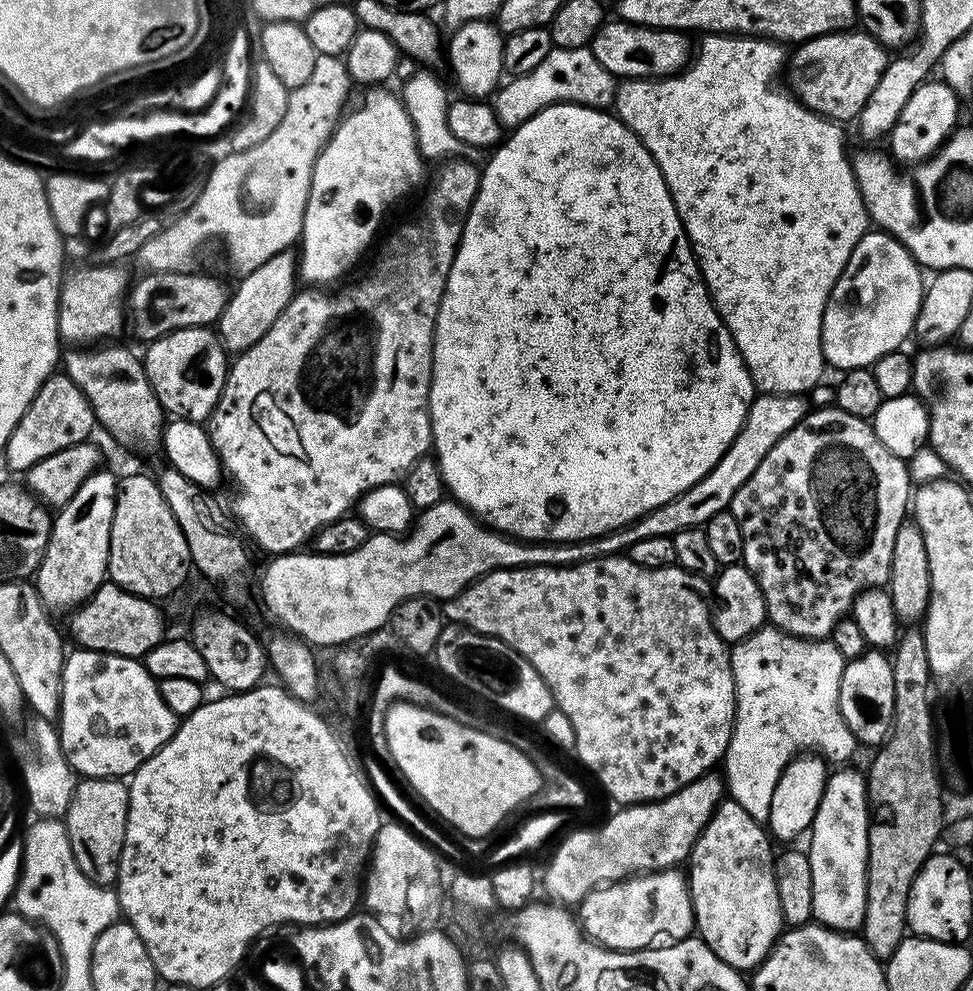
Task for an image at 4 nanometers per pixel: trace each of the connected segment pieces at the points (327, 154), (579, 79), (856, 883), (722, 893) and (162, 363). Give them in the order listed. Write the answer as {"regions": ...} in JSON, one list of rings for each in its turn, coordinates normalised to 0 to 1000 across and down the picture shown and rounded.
{"regions":[[[[382,87],[377,90],[378,93],[370,101],[370,109],[355,112],[349,121],[345,125],[345,130],[341,132],[341,138],[333,142],[333,150],[331,155],[327,155],[327,163],[323,163],[323,176],[319,184],[319,196],[314,204],[314,212],[312,213],[312,231],[308,234],[306,243],[306,279],[309,284],[312,283],[317,289],[341,289],[344,283],[353,284],[358,273],[369,264],[374,258],[374,253],[387,245],[386,237],[391,234],[391,229],[395,226],[395,217],[406,208],[410,202],[415,202],[432,185],[436,182],[436,165],[437,158],[432,156],[432,149],[428,146],[428,132],[423,126],[423,120],[419,117],[419,112],[415,110],[414,100],[410,96],[407,97],[403,93],[398,93],[398,88]]],[[[568,47],[556,66],[541,76],[527,78],[513,88],[506,101],[517,128],[527,130],[567,105],[589,104],[623,109],[633,93],[633,79],[613,61],[607,47]]],[[[867,773],[856,778],[846,795],[845,808],[842,809],[841,817],[838,819],[837,829],[830,842],[832,854],[829,853],[828,859],[832,870],[834,882],[836,883],[836,927],[845,933],[846,936],[856,936],[858,940],[883,941],[888,934],[890,920],[890,890],[892,889],[892,868],[893,868],[893,834],[895,831],[895,818],[892,813],[892,793],[889,782],[878,776],[876,773]]],[[[744,805],[713,850],[711,863],[705,869],[716,943],[738,967],[761,981],[779,977],[806,938],[792,851],[782,828],[771,825],[756,807]]],[[[217,330],[184,331],[155,344],[151,351],[152,356],[147,356],[146,359],[148,376],[154,381],[154,390],[158,390],[158,398],[162,398],[162,406],[169,411],[170,417],[182,424],[194,424],[200,428],[213,425],[226,404],[236,370],[235,356],[225,338]]]]}

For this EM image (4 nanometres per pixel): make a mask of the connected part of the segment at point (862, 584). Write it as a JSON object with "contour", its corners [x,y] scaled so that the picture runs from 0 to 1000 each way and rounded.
{"contour":[[[852,410],[831,415],[830,419],[822,425],[816,434],[812,434],[801,446],[783,462],[779,474],[754,498],[750,510],[750,516],[754,523],[758,523],[758,531],[763,531],[763,543],[765,544],[764,570],[771,575],[771,579],[777,581],[779,591],[783,595],[783,603],[787,607],[789,626],[797,633],[811,638],[813,642],[823,642],[826,646],[846,646],[854,643],[855,637],[861,632],[863,626],[868,625],[875,619],[876,609],[880,601],[894,593],[903,593],[912,590],[915,571],[919,563],[919,542],[923,540],[923,531],[931,523],[935,513],[935,472],[928,463],[922,461],[911,452],[899,440],[899,434],[895,427],[886,422],[878,422],[878,418],[869,418],[869,414]]]}

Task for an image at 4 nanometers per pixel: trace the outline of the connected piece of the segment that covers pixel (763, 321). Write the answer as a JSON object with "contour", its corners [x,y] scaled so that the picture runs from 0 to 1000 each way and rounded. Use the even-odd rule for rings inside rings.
{"contour":[[[725,35],[715,48],[709,64],[695,76],[683,77],[682,80],[642,80],[633,93],[632,116],[656,138],[664,147],[664,151],[672,159],[676,172],[680,172],[680,180],[689,192],[690,202],[697,212],[697,220],[703,225],[703,235],[711,246],[711,254],[715,258],[715,266],[724,279],[724,287],[732,298],[732,307],[736,315],[744,322],[744,328],[754,341],[756,351],[765,361],[765,368],[773,386],[782,397],[794,400],[821,400],[830,395],[843,383],[849,374],[849,366],[843,348],[843,330],[846,325],[846,314],[849,313],[850,302],[854,291],[866,277],[875,256],[886,239],[893,233],[894,219],[892,210],[885,198],[880,178],[877,176],[873,154],[869,155],[867,137],[863,134],[862,124],[850,121],[827,109],[817,97],[806,93],[800,86],[793,85],[798,76],[808,69],[808,50],[805,43],[794,39],[774,38],[772,35]],[[711,182],[728,182],[728,195],[724,202],[728,206],[719,206],[717,199],[711,195]]]}

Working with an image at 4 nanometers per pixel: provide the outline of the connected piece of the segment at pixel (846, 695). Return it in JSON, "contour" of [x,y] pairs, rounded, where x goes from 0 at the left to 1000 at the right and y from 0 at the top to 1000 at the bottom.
{"contour":[[[894,654],[868,669],[862,689],[862,719],[881,750],[901,755],[911,748],[917,738],[919,720],[919,678],[912,659]]]}

